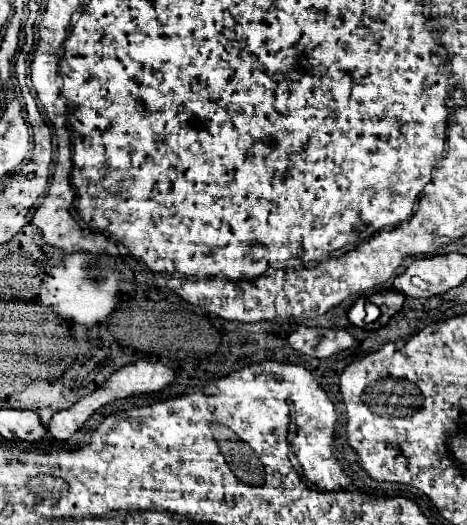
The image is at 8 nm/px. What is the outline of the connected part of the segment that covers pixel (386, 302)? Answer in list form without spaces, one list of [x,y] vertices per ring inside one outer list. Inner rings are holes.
[[[383,291],[383,293],[375,293],[369,297],[371,303],[377,303],[377,307],[381,309],[381,317],[377,319],[377,329],[387,325],[387,321],[399,313],[399,309],[403,307],[405,297],[399,291]]]

